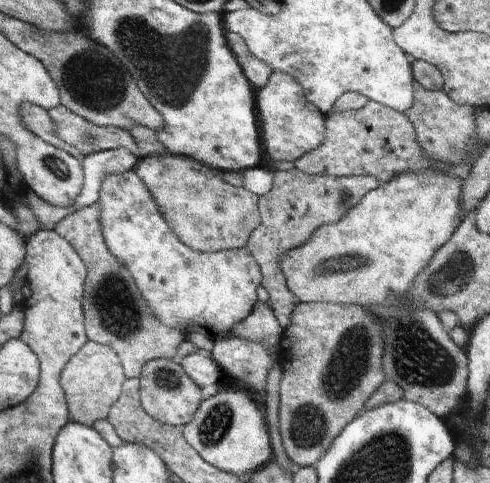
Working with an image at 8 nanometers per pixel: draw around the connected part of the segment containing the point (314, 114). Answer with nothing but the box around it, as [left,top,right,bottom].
[256,71,326,162]

